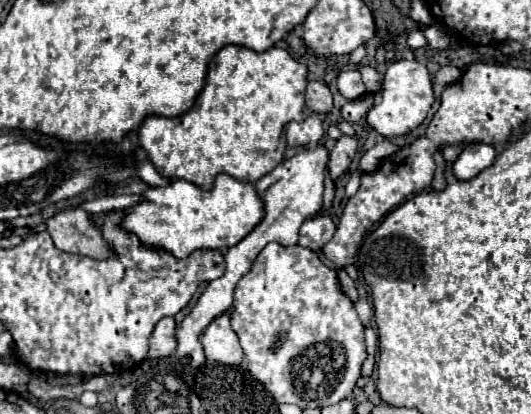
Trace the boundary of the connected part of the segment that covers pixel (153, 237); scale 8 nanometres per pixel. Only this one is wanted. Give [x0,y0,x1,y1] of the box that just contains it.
[121,174,263,258]

